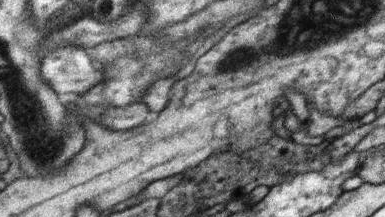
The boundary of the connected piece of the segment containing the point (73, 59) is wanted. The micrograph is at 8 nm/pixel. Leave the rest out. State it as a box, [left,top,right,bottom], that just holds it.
[38,45,102,96]

